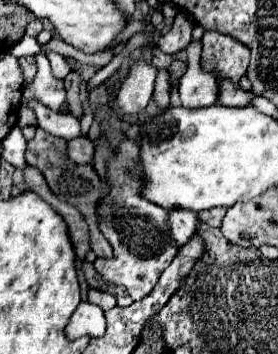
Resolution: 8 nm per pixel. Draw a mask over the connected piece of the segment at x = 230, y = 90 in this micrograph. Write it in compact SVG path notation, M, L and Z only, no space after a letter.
M228 79L218 81L218 103L220 105L224 105L224 107L244 107L244 105L250 105L252 99L254 99L252 91L244 91Z

